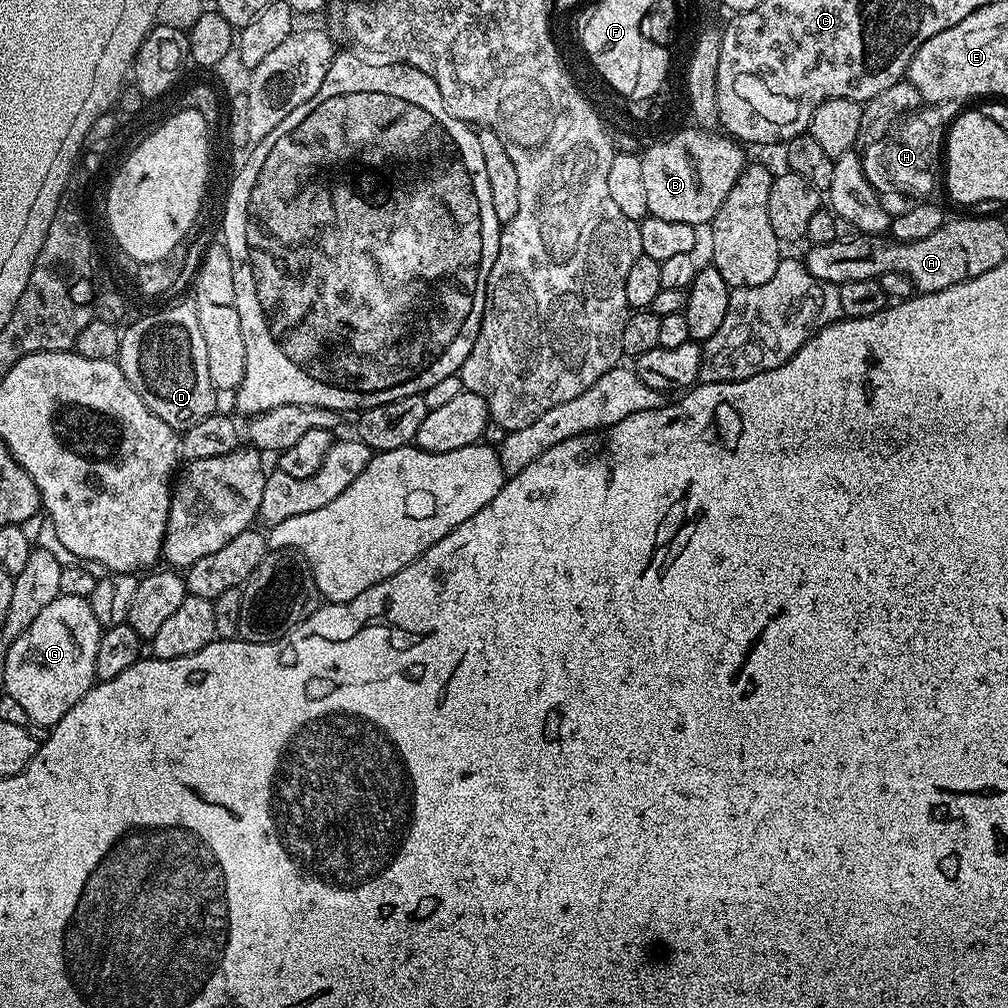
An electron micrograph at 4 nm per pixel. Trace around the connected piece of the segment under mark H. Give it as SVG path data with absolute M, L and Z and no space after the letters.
M920 96L915 104L911 104L911 107L904 108L898 118L892 119L884 132L876 136L876 140L857 140L857 142L864 142L863 146L858 148L863 173L866 174L867 181L874 186L877 192L900 192L910 195L915 200L924 200L932 196L934 189L939 189L942 176L941 156L946 142L946 120L940 117L940 112L939 107L927 103Z

